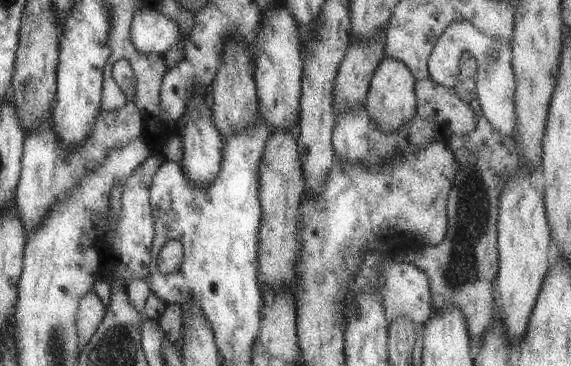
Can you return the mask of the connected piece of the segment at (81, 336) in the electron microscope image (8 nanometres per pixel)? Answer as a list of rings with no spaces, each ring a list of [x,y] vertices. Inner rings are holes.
[[[91,290],[86,292],[78,302],[76,310],[76,339],[81,348],[95,332],[97,325],[103,320],[106,308],[101,299]]]

